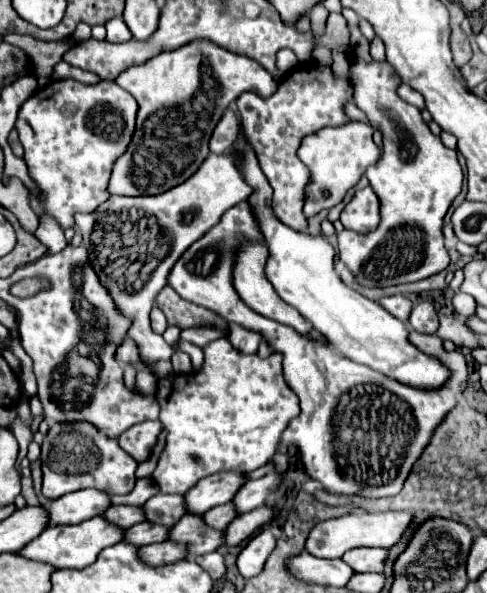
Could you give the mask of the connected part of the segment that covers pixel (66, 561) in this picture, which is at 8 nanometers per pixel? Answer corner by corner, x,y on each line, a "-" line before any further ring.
96,516
76,526
48,526
40,536
36,536
36,540
32,540
32,544
26,544
26,548
18,552
20,556
28,556
28,560
42,560
44,564
52,564
56,570
84,568
96,560
100,550
118,544
122,540
122,534
122,528
108,524
102,516

